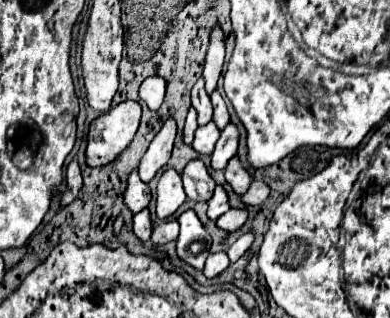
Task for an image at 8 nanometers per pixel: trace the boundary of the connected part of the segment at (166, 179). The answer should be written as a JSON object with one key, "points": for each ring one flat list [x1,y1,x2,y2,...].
{"points":[[166,169,158,181,156,193,156,217,170,217,182,203,186,201,186,193,182,187,182,179,174,169]]}

